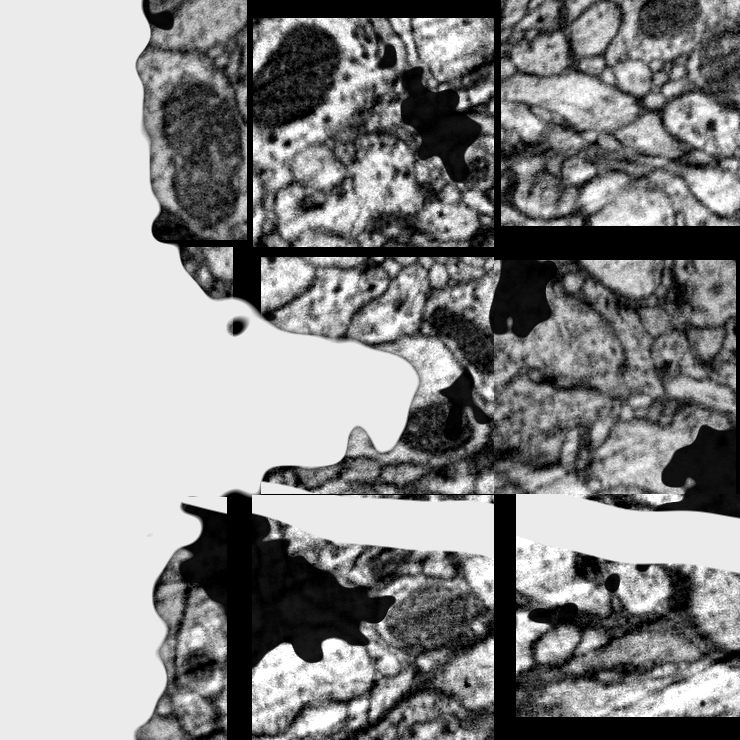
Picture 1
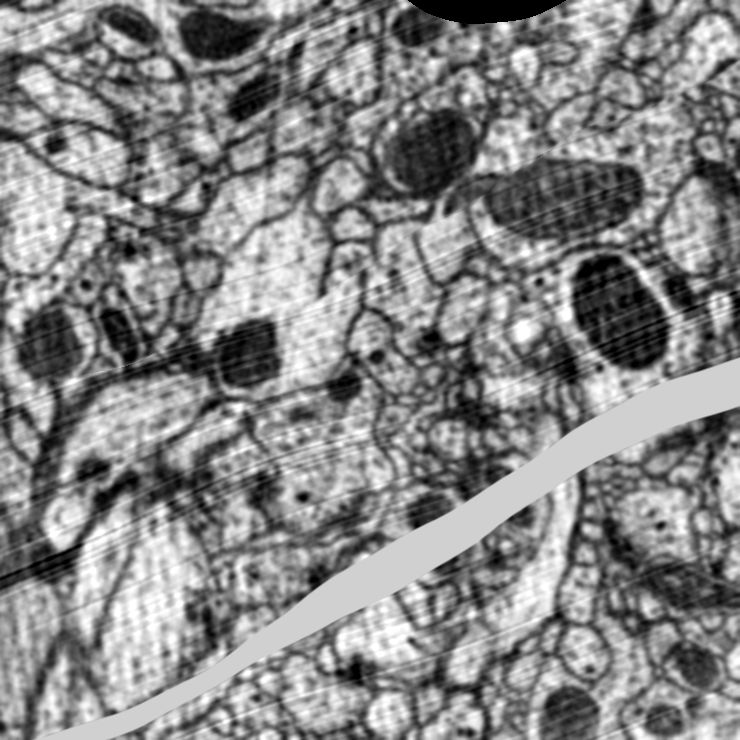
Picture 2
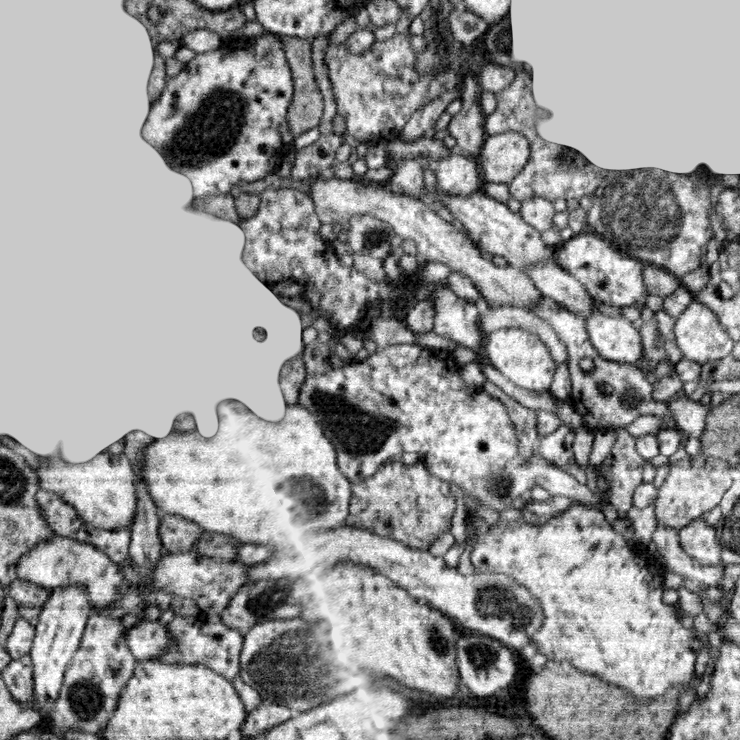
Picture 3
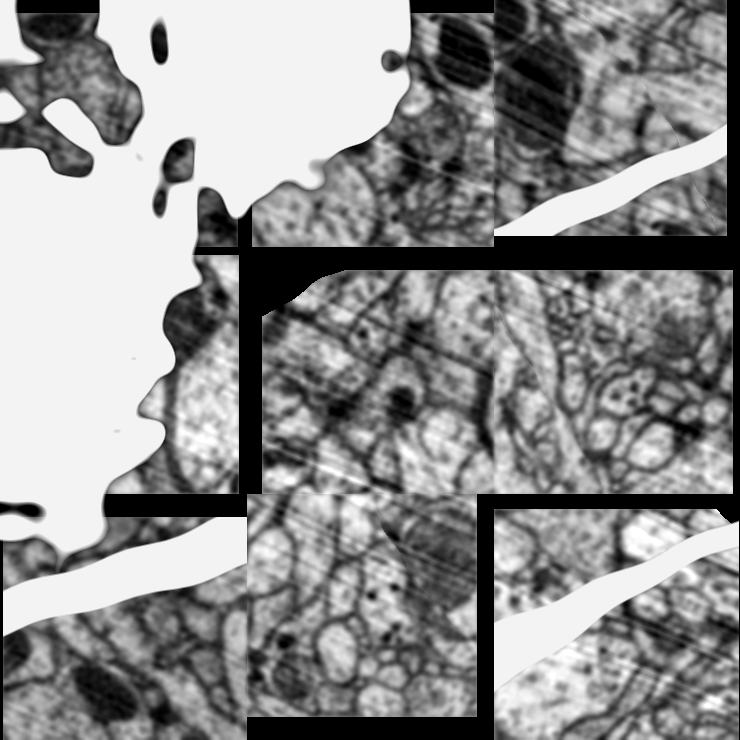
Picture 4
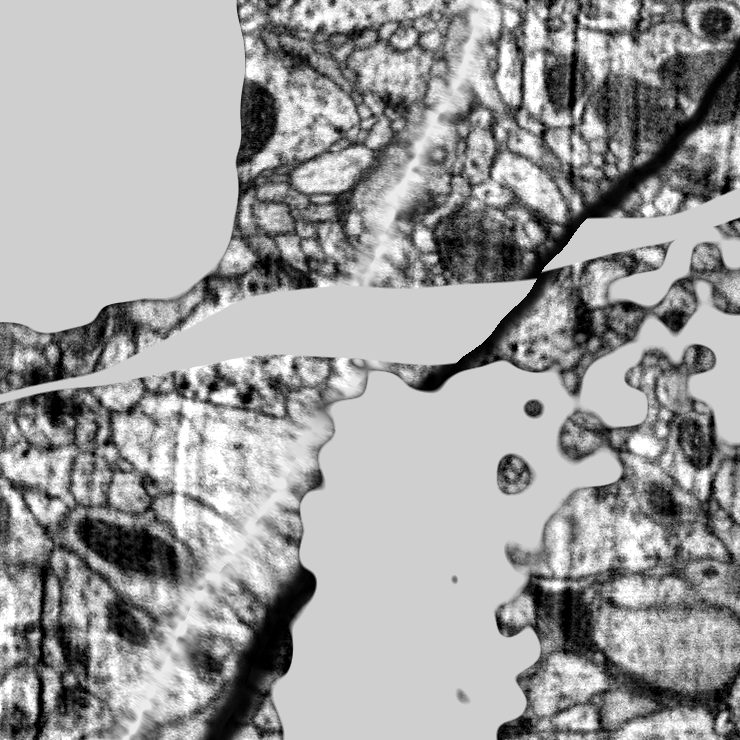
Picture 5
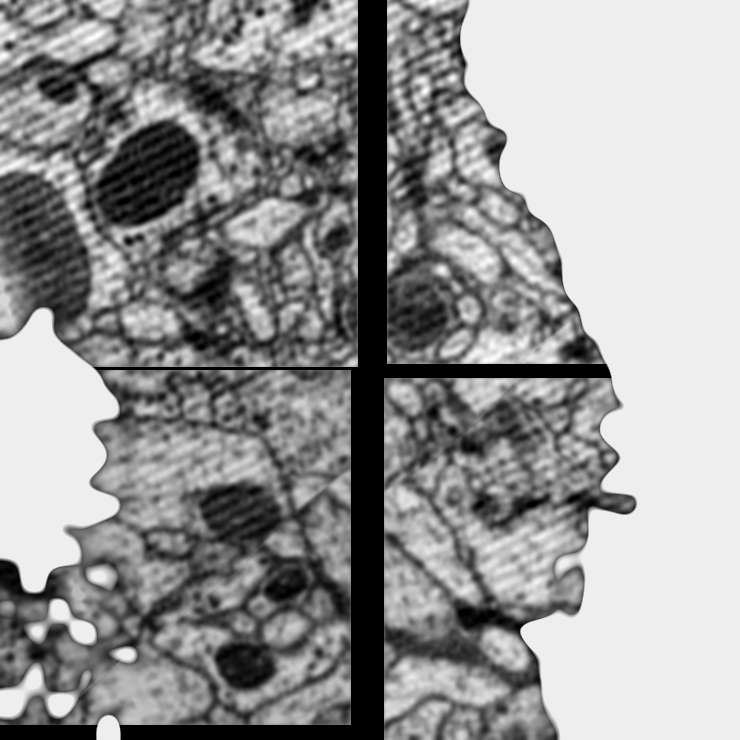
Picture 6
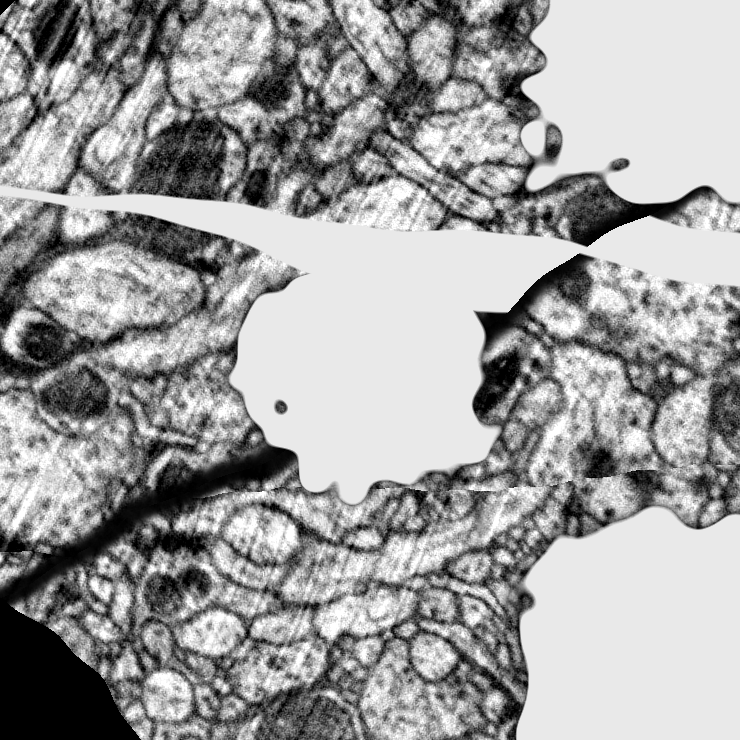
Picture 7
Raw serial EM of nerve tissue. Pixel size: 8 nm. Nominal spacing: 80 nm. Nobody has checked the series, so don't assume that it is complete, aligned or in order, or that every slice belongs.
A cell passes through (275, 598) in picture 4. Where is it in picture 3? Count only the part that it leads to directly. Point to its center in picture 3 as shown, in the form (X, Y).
(498, 318)

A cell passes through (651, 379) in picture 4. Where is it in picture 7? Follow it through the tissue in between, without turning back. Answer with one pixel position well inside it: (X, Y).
(472, 611)

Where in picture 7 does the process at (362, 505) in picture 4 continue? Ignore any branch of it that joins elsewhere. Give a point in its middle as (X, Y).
(382, 608)

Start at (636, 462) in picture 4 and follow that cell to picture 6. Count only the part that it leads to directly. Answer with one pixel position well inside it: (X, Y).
(486, 154)

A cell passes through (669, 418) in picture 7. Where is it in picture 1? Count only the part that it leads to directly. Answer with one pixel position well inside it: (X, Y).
(220, 13)

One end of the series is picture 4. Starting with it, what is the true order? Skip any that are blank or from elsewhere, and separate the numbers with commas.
4, 7, 3, 1, 2, 6, 5

